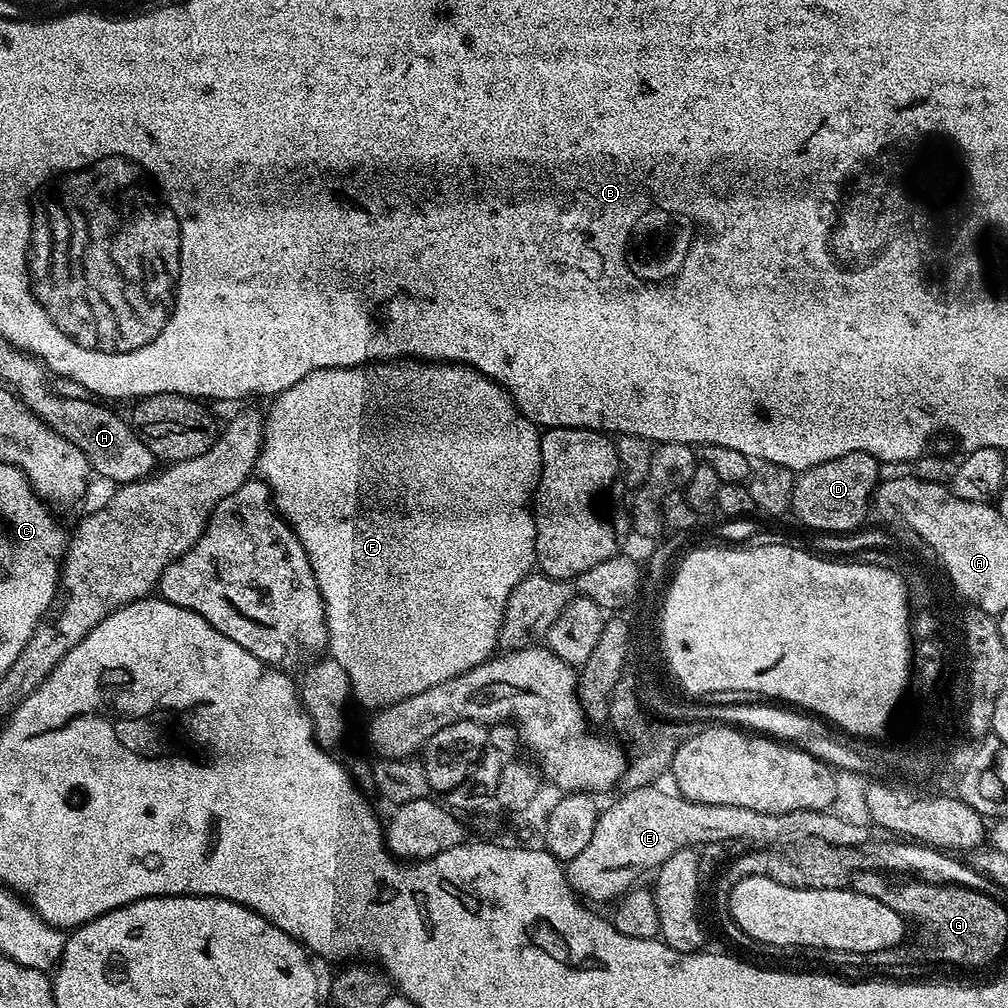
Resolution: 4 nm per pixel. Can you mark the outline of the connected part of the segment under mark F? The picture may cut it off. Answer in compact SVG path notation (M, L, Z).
M373 362L355 368L323 368L306 374L300 382L294 382L286 390L282 390L271 401L268 410L263 413L264 436L261 438L260 454L256 460L255 471L259 479L267 484L272 491L272 500L276 512L283 517L289 528L292 528L298 542L302 544L310 566L313 568L314 578L317 580L318 590L321 592L322 602L325 608L325 624L328 627L327 651L331 659L346 670L349 682L352 686L355 699L369 704L372 710L387 708L389 704L397 704L414 694L422 694L422 690L430 690L430 686L438 686L474 666L489 659L497 651L497 640L502 626L503 611L506 610L507 599L510 592L518 582L526 578L533 571L536 564L536 518L530 505L534 500L534 493L540 483L540 437L537 425L520 412L515 400L500 387L496 381L488 376L483 376L476 368L470 368L466 364L453 364L451 362L408 362L405 368L399 368L396 362Z

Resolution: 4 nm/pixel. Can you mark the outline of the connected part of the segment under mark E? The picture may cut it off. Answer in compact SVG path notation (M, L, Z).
M651 784L641 788L629 788L622 791L620 797L601 811L596 818L594 834L590 843L582 849L578 858L567 861L566 871L568 880L577 896L592 900L612 900L621 897L628 889L637 883L636 880L643 872L651 873L659 868L670 854L689 846L700 844L724 844L727 840L749 840L752 846L777 846L790 844L794 838L820 838L834 846L850 846L851 844L867 844L870 835L860 824L839 816L836 810L815 812L814 810L796 810L790 814L762 814L754 810L746 810L744 806L718 806L717 804L699 804L686 800L675 791L663 792L660 786Z

